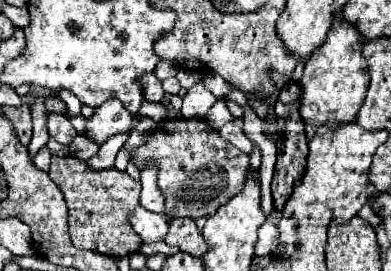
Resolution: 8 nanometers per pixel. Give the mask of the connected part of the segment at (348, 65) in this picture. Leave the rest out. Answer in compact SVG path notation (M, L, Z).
M336 19L324 45L314 51L310 61L304 65L304 75L300 79L302 121L316 127L334 127L354 121L364 103L368 83L368 63L362 57L362 37L350 23Z

